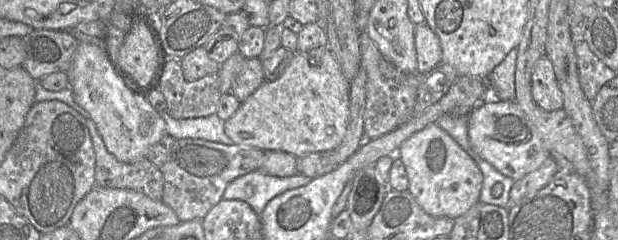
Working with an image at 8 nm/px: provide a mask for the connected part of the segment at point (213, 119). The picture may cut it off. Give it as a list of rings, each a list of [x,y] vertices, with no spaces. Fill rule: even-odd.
[[[166,111],[158,112],[167,124],[167,134],[176,140],[191,138],[207,141],[234,144],[226,135],[224,122],[216,113],[206,117],[174,119]]]

